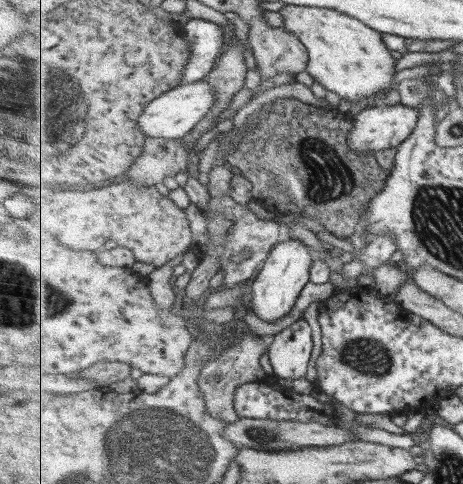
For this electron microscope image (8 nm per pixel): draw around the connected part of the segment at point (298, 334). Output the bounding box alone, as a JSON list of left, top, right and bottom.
[269,318,319,380]

